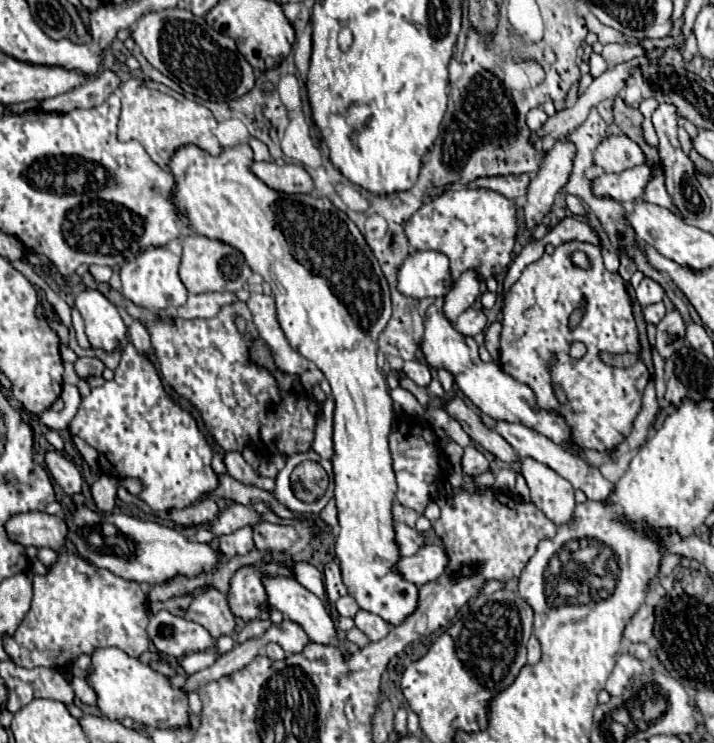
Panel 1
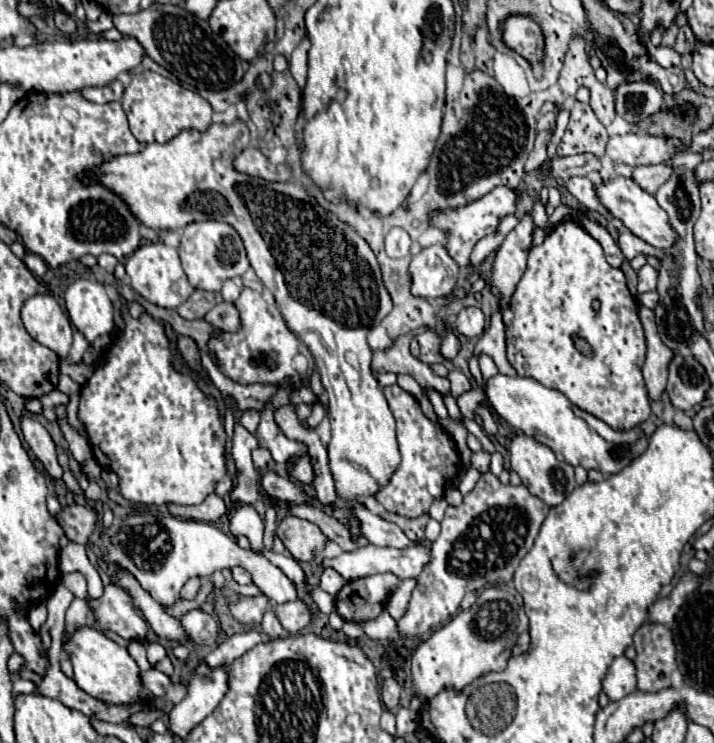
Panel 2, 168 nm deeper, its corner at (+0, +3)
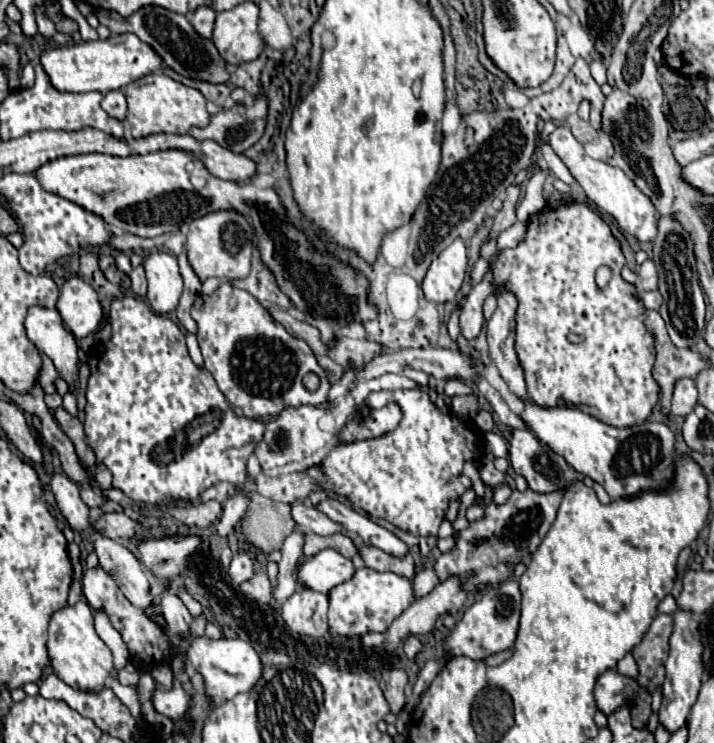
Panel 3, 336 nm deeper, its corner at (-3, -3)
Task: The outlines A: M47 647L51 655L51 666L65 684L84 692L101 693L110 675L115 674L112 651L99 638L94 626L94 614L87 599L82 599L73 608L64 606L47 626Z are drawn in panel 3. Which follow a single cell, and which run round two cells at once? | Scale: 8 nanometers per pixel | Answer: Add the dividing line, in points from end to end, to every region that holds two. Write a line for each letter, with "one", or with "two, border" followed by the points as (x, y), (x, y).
A: one

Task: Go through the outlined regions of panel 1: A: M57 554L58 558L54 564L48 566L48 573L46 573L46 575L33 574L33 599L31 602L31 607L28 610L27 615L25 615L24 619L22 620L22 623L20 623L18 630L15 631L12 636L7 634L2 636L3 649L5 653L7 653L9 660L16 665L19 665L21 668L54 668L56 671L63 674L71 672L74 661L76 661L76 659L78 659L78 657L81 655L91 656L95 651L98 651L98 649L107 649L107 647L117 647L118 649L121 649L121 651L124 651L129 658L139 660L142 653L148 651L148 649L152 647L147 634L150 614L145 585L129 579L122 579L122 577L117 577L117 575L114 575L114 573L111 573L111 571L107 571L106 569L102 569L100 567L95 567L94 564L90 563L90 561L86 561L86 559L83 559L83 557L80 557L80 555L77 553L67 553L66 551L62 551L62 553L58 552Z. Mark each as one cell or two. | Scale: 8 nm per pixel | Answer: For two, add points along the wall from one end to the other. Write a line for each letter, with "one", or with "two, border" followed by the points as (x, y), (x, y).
A: one

